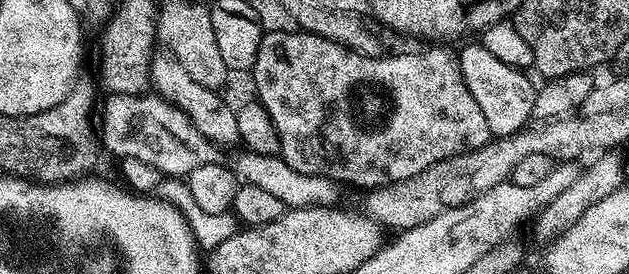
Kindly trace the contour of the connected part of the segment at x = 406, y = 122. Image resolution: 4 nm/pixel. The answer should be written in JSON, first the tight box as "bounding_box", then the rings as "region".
{"bounding_box":[252,29,492,189],"region":[[[291,29],[288,31],[265,32],[260,41],[260,49],[256,53],[256,61],[252,78],[254,87],[258,90],[257,102],[268,109],[268,117],[272,117],[272,125],[276,125],[276,133],[280,137],[280,158],[296,173],[312,173],[316,177],[328,177],[339,185],[351,183],[354,187],[366,187],[365,189],[380,188],[404,181],[406,178],[415,177],[429,166],[435,165],[438,161],[444,161],[456,154],[464,154],[465,151],[478,149],[489,142],[492,134],[480,106],[469,92],[468,85],[461,73],[459,56],[453,51],[450,52],[446,45],[430,45],[420,53],[411,56],[385,55],[382,58],[362,55],[358,51],[345,47],[344,44],[334,40],[325,39],[322,36],[314,35],[312,32]]]}

